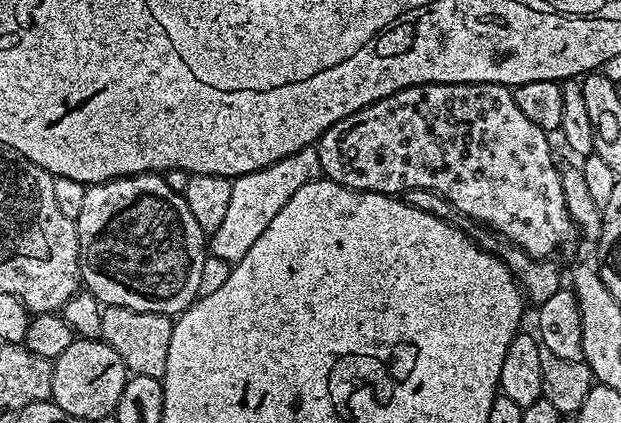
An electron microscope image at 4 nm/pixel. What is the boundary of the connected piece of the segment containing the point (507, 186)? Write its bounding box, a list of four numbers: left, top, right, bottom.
[315,84,579,258]

